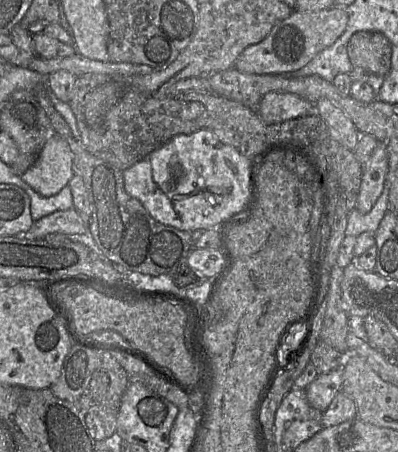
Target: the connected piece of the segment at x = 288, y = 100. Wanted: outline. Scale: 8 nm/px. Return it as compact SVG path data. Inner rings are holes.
M269 92L263 96L256 112L267 124L281 123L308 115L315 111L315 104L288 92Z

